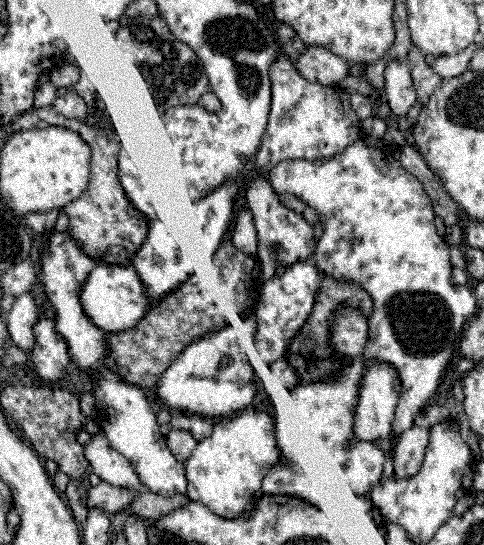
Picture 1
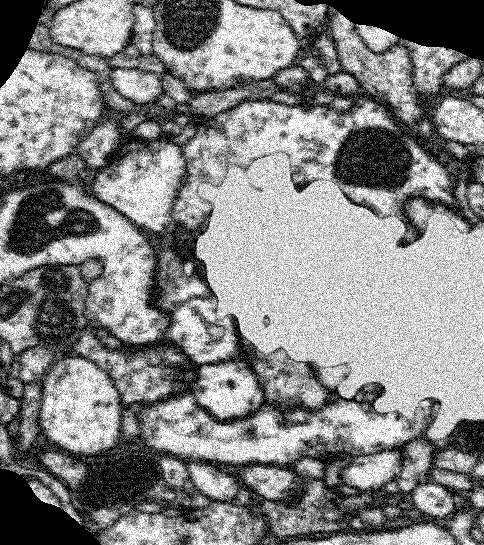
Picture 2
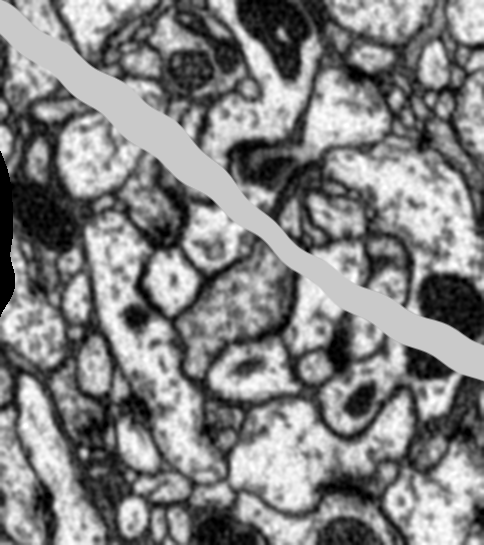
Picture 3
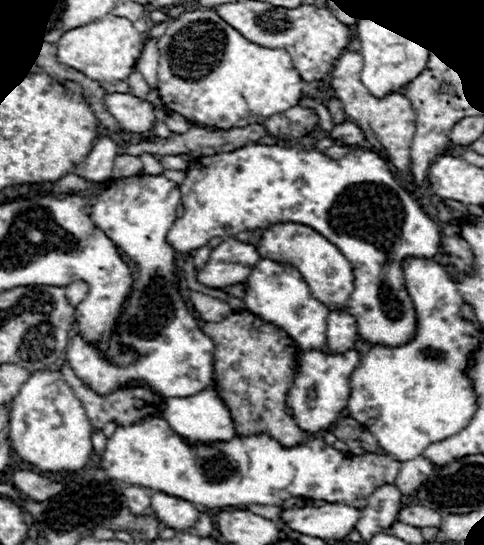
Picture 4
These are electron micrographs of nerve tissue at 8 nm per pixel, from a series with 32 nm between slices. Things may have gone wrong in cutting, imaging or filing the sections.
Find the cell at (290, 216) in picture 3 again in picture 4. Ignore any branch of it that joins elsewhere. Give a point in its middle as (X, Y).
(212, 309)

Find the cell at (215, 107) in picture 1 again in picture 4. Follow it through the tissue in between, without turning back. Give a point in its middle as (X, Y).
(78, 291)

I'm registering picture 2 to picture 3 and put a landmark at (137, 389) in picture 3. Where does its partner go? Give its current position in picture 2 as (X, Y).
(316, 454)

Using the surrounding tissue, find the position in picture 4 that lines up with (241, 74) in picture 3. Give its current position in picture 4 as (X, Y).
(60, 294)

